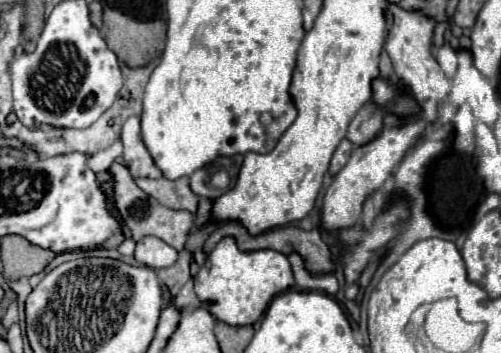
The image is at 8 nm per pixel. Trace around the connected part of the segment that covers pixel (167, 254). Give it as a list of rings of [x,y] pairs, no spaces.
[[[148,235],[148,237],[142,237],[136,243],[134,257],[136,257],[136,261],[140,265],[158,269],[158,267],[170,267],[170,265],[174,265],[176,259],[178,259],[178,251],[174,247],[170,247],[168,243],[164,243],[162,239]]]

